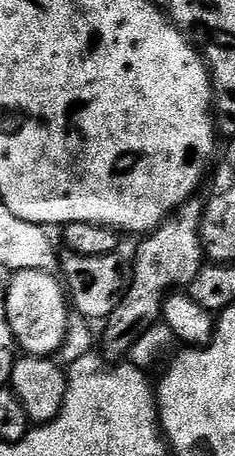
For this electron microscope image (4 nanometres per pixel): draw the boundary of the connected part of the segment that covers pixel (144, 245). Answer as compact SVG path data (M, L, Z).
M201 199L183 202L170 217L153 232L143 235L134 252L134 265L128 268L128 283L122 301L104 321L106 329L100 336L100 355L103 361L118 362L129 353L134 343L162 319L162 306L171 292L189 289L192 278L200 274L204 263L200 226L206 209Z

